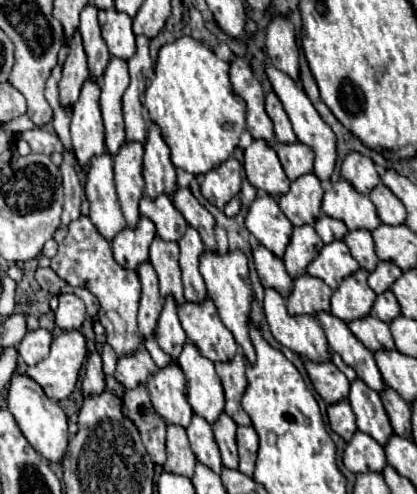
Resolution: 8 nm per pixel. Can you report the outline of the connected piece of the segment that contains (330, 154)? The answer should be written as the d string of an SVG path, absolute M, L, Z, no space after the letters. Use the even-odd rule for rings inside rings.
M268 60L266 74L268 74L268 78L270 78L272 86L274 86L274 92L278 94L278 98L280 98L282 104L284 104L284 110L286 110L286 114L288 114L292 126L294 126L296 138L298 138L302 144L310 146L310 150L314 152L314 174L318 176L318 180L330 182L330 176L332 176L334 166L336 166L336 136L332 134L330 126L320 118L320 114L316 114L316 108L312 106L312 102L308 100L308 96L298 88L298 84L296 84L290 76L286 76L284 72L272 68L270 60Z

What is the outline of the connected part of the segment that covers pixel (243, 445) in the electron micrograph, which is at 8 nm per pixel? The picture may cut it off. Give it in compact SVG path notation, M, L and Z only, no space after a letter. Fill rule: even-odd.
M238 426L236 442L238 442L238 454L240 454L238 470L246 476L252 476L254 464L256 464L256 452L258 452L258 434L256 434L256 430L252 426Z

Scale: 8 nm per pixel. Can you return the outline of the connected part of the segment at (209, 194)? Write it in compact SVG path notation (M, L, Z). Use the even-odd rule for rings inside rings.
M228 158L224 164L220 164L218 168L210 170L204 176L200 190L210 204L222 210L230 198L240 194L240 186L242 186L242 166L236 158Z

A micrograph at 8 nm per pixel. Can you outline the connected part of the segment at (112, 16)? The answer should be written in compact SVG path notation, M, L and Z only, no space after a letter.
M114 8L98 12L102 38L108 44L112 56L128 60L136 52L136 36L132 32L132 18Z

